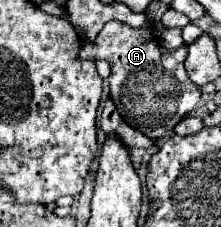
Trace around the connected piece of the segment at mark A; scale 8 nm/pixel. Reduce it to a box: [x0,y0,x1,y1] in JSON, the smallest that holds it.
[79,21,200,139]

